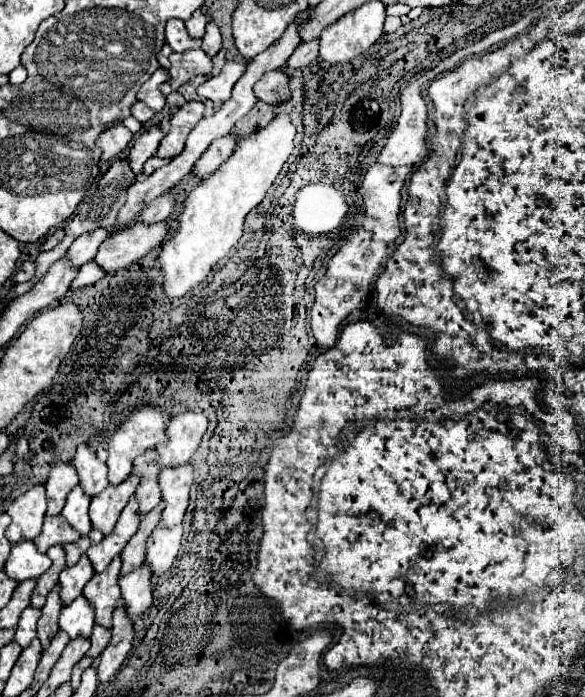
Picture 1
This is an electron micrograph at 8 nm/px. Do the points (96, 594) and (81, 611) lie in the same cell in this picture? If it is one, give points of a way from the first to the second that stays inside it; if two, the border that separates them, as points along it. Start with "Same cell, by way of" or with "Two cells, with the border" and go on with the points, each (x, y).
Two cells, with the border (82, 594), (85, 597), (85, 600), (87, 600), (87, 602), (92, 606), (93, 620), (95, 621), (95, 624)

